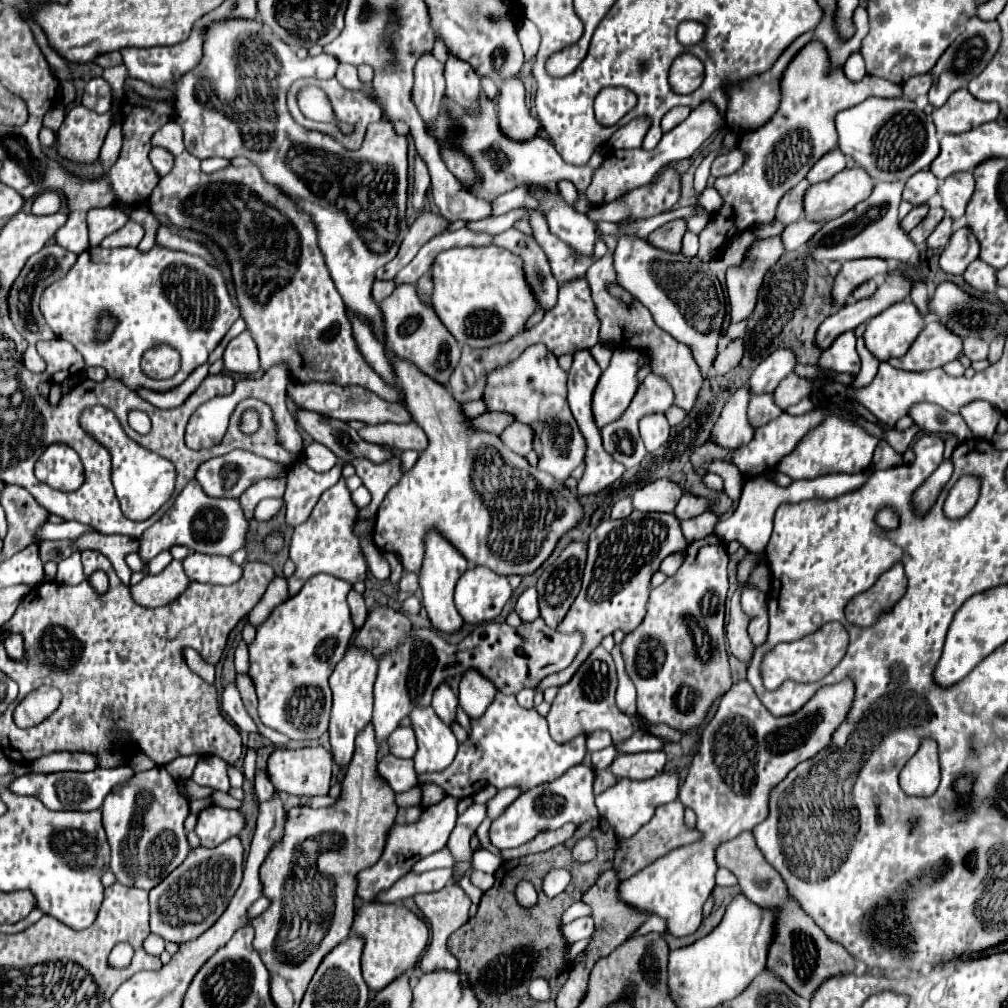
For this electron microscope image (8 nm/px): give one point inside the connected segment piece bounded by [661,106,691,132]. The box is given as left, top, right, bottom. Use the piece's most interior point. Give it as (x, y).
(677, 115)

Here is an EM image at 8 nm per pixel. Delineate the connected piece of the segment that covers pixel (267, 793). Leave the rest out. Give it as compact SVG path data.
M257 770L257 774L259 774L259 778L255 778L255 780L257 780L257 798L261 798L261 802L273 798L271 794L275 794L275 788L273 788L273 784L267 780L267 774L265 774L263 770Z

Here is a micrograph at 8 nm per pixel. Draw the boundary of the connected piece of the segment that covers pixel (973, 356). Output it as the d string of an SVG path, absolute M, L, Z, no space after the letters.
M965 338L963 340L963 352L971 362L985 360L987 352L989 352L989 342L981 342L979 338Z

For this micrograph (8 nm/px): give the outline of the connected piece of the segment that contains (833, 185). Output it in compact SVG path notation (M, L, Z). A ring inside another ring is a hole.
M845 168L843 172L835 174L831 180L809 186L809 190L803 196L803 218L809 222L827 222L827 220L839 218L841 214L845 214L845 210L851 210L853 206L863 202L871 194L871 190L873 190L871 178L865 176L865 170Z

